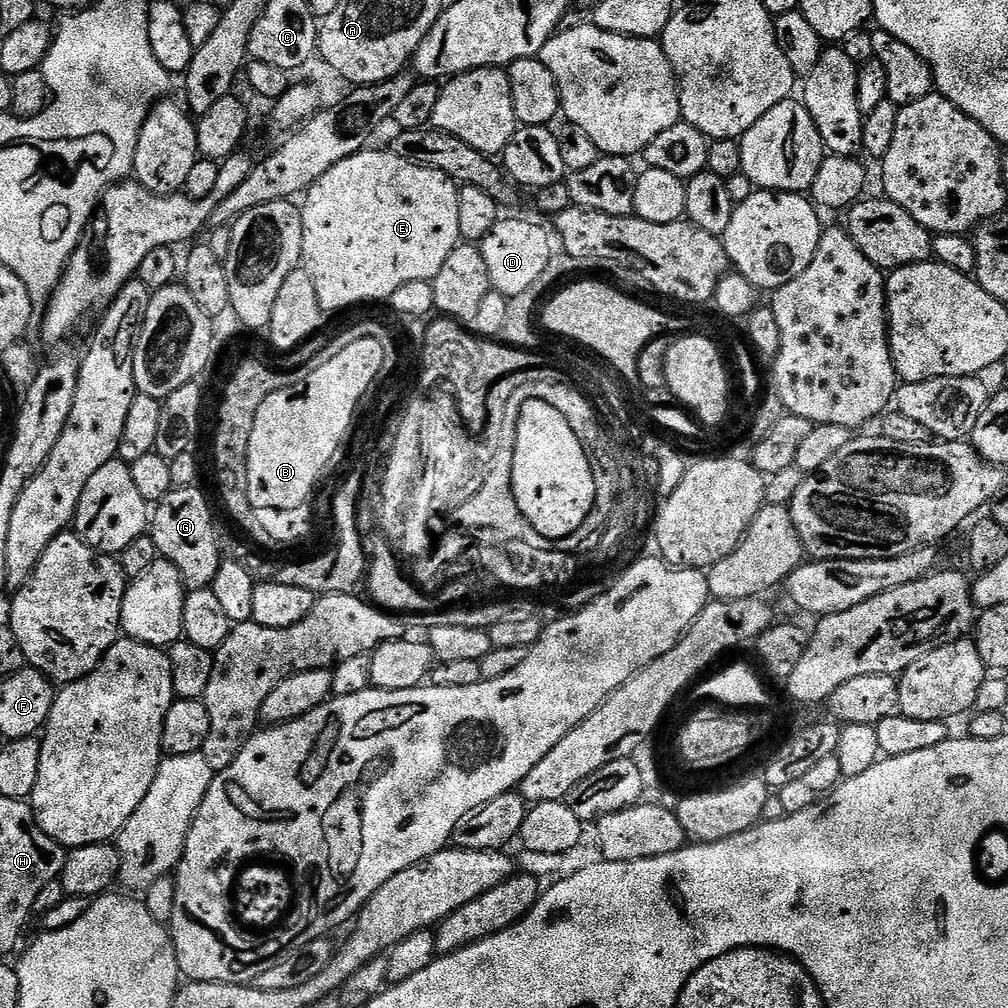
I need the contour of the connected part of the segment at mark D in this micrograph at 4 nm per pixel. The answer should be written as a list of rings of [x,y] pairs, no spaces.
[[[507,218],[497,220],[494,230],[490,230],[490,234],[486,234],[486,238],[478,244],[482,258],[486,262],[486,270],[490,274],[493,289],[509,298],[514,294],[522,294],[522,290],[528,289],[541,276],[542,270],[546,270],[554,255],[554,249],[552,249],[554,240],[550,232],[549,236],[542,225],[531,224],[528,220],[507,220]]]

